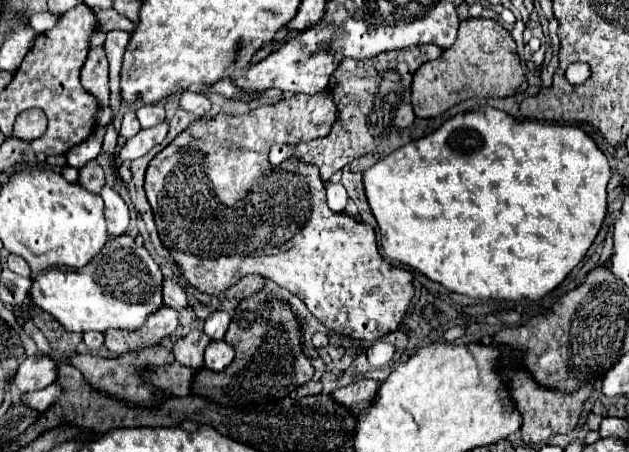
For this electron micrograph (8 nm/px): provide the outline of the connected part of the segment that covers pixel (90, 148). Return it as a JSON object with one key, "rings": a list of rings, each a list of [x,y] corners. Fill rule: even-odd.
{"rings":[[[97,128],[95,134],[91,134],[91,138],[87,138],[85,142],[81,142],[79,146],[73,146],[73,148],[65,154],[67,166],[81,168],[83,164],[87,164],[87,162],[91,162],[93,158],[97,158],[97,154],[101,152],[103,136],[105,136],[105,128]]]}

